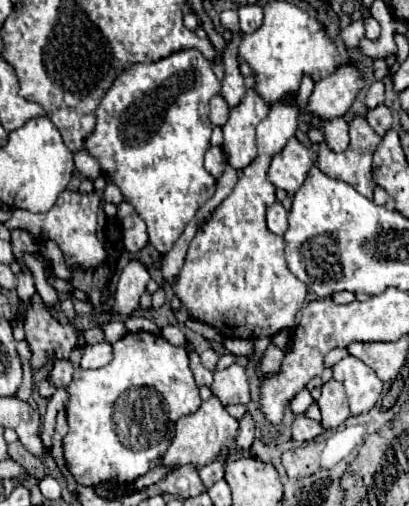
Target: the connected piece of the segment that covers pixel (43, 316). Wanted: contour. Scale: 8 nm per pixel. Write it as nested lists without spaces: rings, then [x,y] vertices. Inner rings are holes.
[[[38,292],[30,298],[30,306],[24,320],[26,342],[30,344],[30,366],[40,370],[52,358],[70,358],[76,346],[74,326],[62,326],[44,306]]]

